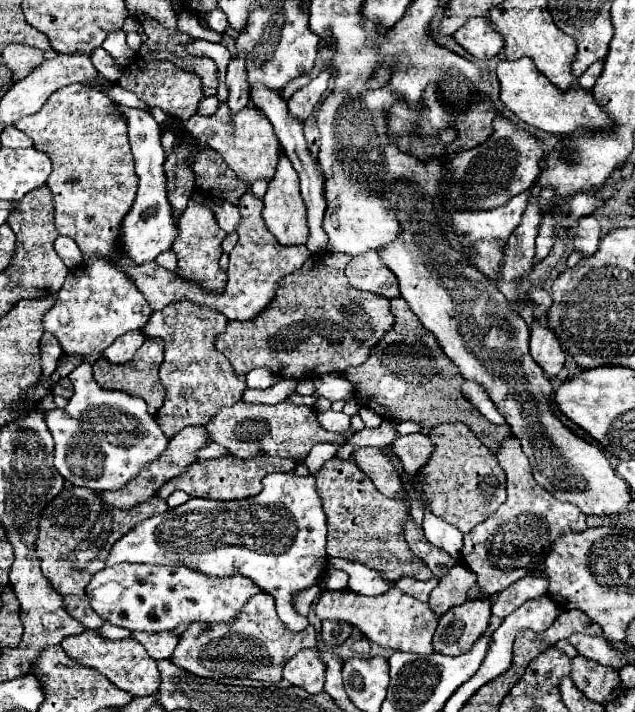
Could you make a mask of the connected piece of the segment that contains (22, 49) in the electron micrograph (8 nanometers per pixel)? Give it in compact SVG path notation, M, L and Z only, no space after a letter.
M9 45L3 51L1 61L13 71L13 79L21 79L29 71L33 71L33 67L41 65L43 51L35 47L25 47L25 45Z

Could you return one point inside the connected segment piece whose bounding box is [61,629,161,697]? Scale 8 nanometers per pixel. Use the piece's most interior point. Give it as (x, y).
(125, 663)

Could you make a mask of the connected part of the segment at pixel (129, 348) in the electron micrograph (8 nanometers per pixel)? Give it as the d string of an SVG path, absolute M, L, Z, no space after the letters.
M129 331L125 335L121 335L113 345L109 345L105 351L103 351L103 357L109 361L109 363L115 363L115 365L123 365L127 361L133 359L135 351L143 345L143 337L141 337L141 331Z

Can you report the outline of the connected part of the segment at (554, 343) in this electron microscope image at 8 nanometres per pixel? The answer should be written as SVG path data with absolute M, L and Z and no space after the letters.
M543 317L531 323L531 355L549 377L555 377L563 369L565 353Z

